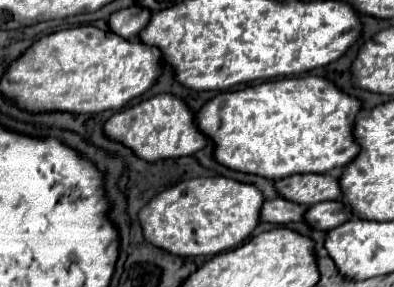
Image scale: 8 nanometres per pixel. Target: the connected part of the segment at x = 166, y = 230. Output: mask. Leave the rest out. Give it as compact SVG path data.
M225 177L181 181L155 195L137 213L143 237L153 247L181 257L217 255L245 241L259 223L263 195L257 187Z

